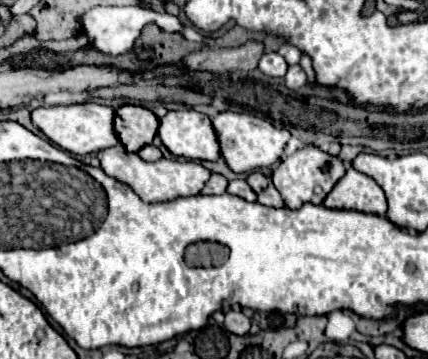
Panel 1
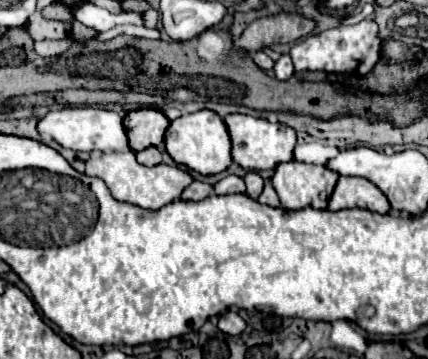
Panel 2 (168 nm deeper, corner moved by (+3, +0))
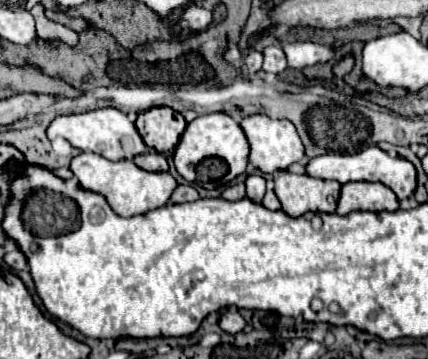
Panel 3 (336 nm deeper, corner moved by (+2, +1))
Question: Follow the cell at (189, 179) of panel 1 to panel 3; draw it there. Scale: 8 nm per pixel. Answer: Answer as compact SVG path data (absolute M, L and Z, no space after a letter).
M79 153L77 157L71 159L69 169L77 177L79 187L103 195L111 205L111 209L121 217L133 217L167 205L173 189L177 187L177 181L171 177L171 173L149 173L139 169L129 159L109 161L97 153Z

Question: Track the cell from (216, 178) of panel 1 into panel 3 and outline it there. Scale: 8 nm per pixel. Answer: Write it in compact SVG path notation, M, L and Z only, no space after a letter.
M179 185L173 195L171 195L171 203L187 203L187 201L197 201L199 193L191 187L191 185Z

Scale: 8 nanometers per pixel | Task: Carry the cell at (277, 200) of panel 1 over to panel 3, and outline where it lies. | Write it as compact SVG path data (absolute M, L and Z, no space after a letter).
M263 175L267 179L267 193L265 193L265 199L263 199L263 207L271 209L271 211L279 211L281 209L281 203L277 199L277 195L273 193L273 175Z

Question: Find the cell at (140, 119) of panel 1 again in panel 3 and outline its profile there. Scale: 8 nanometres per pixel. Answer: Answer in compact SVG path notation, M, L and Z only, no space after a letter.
M155 107L141 113L135 125L149 149L157 153L167 153L177 147L187 121L181 113L169 107Z

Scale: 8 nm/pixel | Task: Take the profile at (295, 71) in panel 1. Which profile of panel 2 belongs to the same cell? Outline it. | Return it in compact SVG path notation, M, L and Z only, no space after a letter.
M282 54L282 58L274 64L274 72L278 80L290 80L294 76L294 64L288 54Z

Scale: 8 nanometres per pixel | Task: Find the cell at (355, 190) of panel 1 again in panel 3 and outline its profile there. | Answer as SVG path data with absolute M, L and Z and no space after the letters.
M345 183L341 187L341 197L337 205L339 215L347 215L351 211L397 211L399 199L397 195L383 183Z

